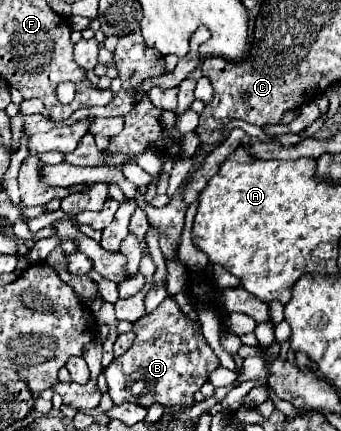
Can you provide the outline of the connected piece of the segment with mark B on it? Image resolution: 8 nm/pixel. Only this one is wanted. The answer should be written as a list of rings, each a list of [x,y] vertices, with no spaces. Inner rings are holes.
[[[165,298],[151,314],[133,324],[133,346],[103,370],[109,396],[115,404],[135,402],[149,408],[153,402],[163,406],[191,406],[193,394],[219,368],[219,358],[201,336],[199,328],[179,310],[173,298]],[[163,314],[163,316],[157,316]]]

